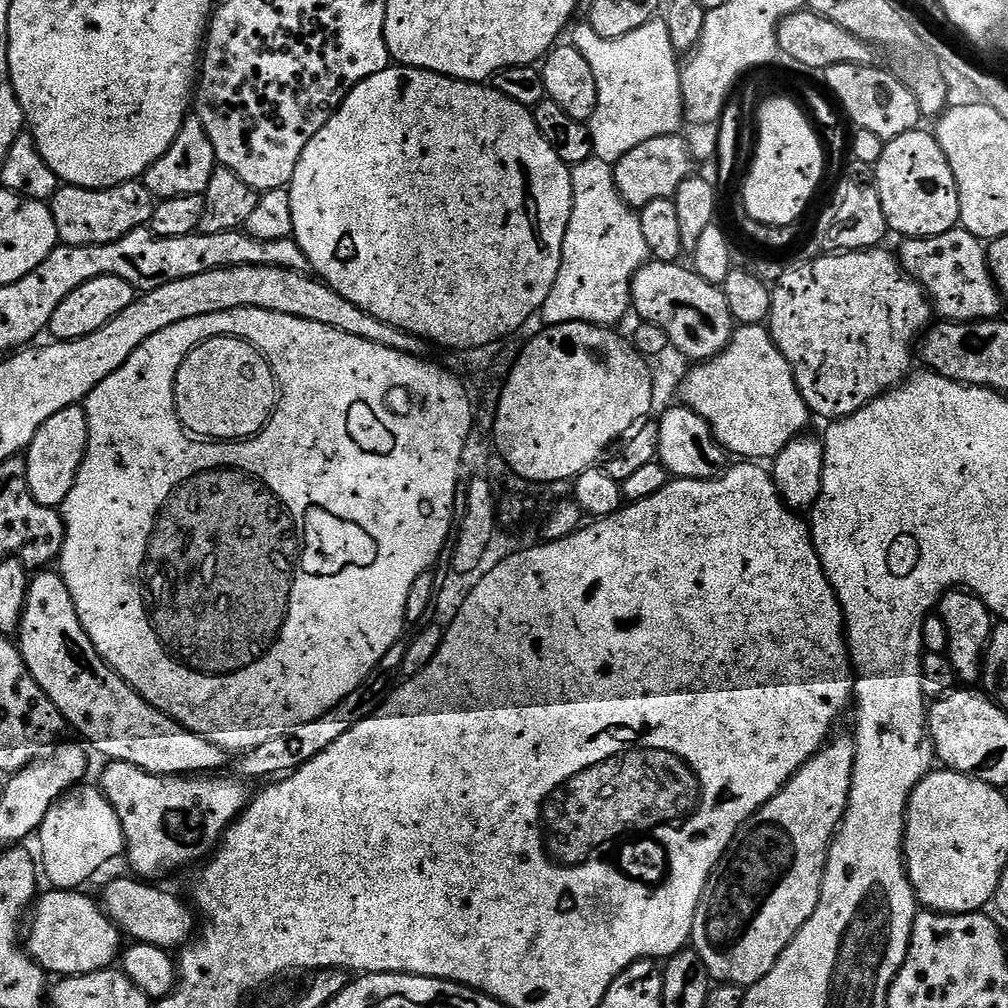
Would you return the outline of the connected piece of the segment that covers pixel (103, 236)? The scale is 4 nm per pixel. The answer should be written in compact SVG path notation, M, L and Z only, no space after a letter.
M131 180L113 188L61 186L56 189L50 201L60 244L70 246L98 246L118 242L118 238L147 226L156 206L157 201L140 180Z

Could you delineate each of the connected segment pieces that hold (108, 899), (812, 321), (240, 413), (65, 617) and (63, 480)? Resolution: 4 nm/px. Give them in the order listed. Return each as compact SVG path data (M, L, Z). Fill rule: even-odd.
M140 878L131 879L112 880L104 888L102 907L121 933L137 944L153 944L169 950L179 949L189 943L194 936L192 927L195 924L197 927L198 924L193 909L189 905L188 909L174 893L163 892L155 883L145 882Z
M877 246L862 252L837 251L835 254L828 254L832 256L820 256L817 260L810 261L809 264L798 265L797 268L785 267L782 278L776 284L771 285L772 305L770 306L766 327L772 336L772 341L776 343L778 350L784 355L786 362L790 366L794 382L806 402L809 413L813 417L821 416L824 422L840 420L844 416L854 414L858 410L862 410L862 406L866 406L871 400L878 399L883 392L904 383L906 377L914 368L914 365L912 365L914 348L913 345L911 348L908 343L912 339L913 343L918 334L923 333L933 323L934 313L923 288L900 267L900 261L893 253L891 256L890 253L883 252L884 250L883 247Z
M206 338L206 342L202 342L194 350L190 350L190 354L186 354L186 358L182 362L182 366L178 366L178 374L174 378L174 398L176 399L176 412L173 415L173 421L178 422L184 427L184 434L190 441L196 441L206 446L214 446L214 442L218 440L238 440L242 434L248 434L252 430L256 430L260 426L262 420L270 420L274 407L274 381L272 378L272 367L266 366L260 358L258 352L252 352L248 346L240 344L238 340L220 340L219 338Z
M40 570L35 573L28 581L28 593L24 599L24 613L20 619L20 627L18 629L18 647L22 658L26 662L26 666L30 670L30 674L34 678L34 682L38 682L38 686L42 686L42 690L50 698L50 702L54 702L54 706L64 715L64 723L69 729L73 728L76 732L81 732L85 736L83 739L90 745L93 753L101 752L102 755L108 756L109 761L117 760L118 762L126 762L141 768L143 772L149 772L155 776L182 776L187 777L189 774L216 774L219 768L224 768L230 759L229 753L222 746L218 746L214 742L210 742L206 738L202 738L198 734L194 734L186 726L182 726L174 718L167 716L162 710L158 710L154 706L150 706L150 702L143 700L140 695L124 681L121 676L107 664L98 654L98 650L90 642L90 638L86 634L86 630L82 626L82 622L78 618L78 614L74 610L74 602L70 598L70 592L66 590L66 584L59 571L56 570Z
M80 404L58 410L54 418L46 418L46 422L42 422L38 434L34 434L32 444L26 450L28 489L39 504L55 509L63 505L66 494L70 494L74 486L74 478L82 466L87 445L88 419Z

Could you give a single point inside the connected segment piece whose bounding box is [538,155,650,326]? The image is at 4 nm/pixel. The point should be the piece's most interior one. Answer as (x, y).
(604, 247)

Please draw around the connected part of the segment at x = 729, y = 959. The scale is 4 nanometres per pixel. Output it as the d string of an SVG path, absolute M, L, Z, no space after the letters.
M833 735L828 743L820 749L816 755L811 756L802 767L797 770L790 778L790 782L786 782L786 786L774 798L770 798L770 802L766 802L745 822L738 830L736 837L732 839L732 844L728 847L724 857L721 858L719 864L716 865L716 871L708 880L708 885L704 888L704 893L700 899L698 910L694 914L694 926L692 927L691 947L700 955L702 962L706 962L706 970L713 981L721 984L743 984L751 986L758 983L762 978L766 978L766 974L770 974L770 970L778 962L778 958L786 950L786 946L798 934L798 930L802 930L802 926L810 918L810 914L814 914L814 910L820 901L820 891L822 890L822 882L824 881L824 867L828 861L828 851L832 845L832 837L836 835L836 829L844 820L844 815L848 809L848 799L850 798L850 786L852 785L852 771L854 770L854 762L856 761L856 742L851 735L839 736Z

